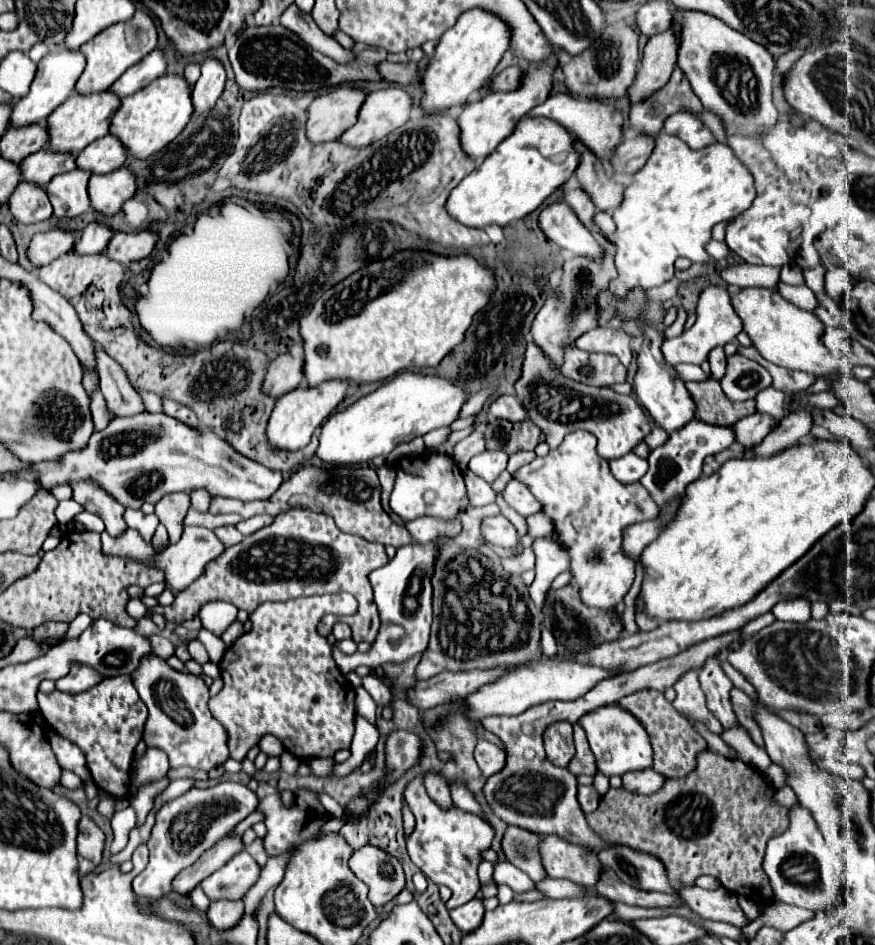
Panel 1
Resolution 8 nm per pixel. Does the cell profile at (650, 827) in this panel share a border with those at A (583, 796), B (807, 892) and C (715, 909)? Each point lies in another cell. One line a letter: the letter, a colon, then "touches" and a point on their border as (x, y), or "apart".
A: touches (596, 807)
B: touches (764, 854)
C: touches (737, 902)

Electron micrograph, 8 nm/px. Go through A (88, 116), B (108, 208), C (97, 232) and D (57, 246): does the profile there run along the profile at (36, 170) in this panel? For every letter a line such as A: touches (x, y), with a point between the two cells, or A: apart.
A: touches (61, 151)
B: apart
C: apart
D: apart

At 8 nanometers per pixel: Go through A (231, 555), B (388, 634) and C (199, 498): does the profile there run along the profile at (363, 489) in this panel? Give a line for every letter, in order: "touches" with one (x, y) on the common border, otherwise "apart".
A: touches (333, 521)
B: touches (405, 545)
C: touches (209, 504)

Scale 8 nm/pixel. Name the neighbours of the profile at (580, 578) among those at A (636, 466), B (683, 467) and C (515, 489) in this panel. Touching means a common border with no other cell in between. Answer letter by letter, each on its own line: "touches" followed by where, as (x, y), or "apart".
A: touches (615, 477)
B: touches (651, 497)
C: touches (530, 491)

